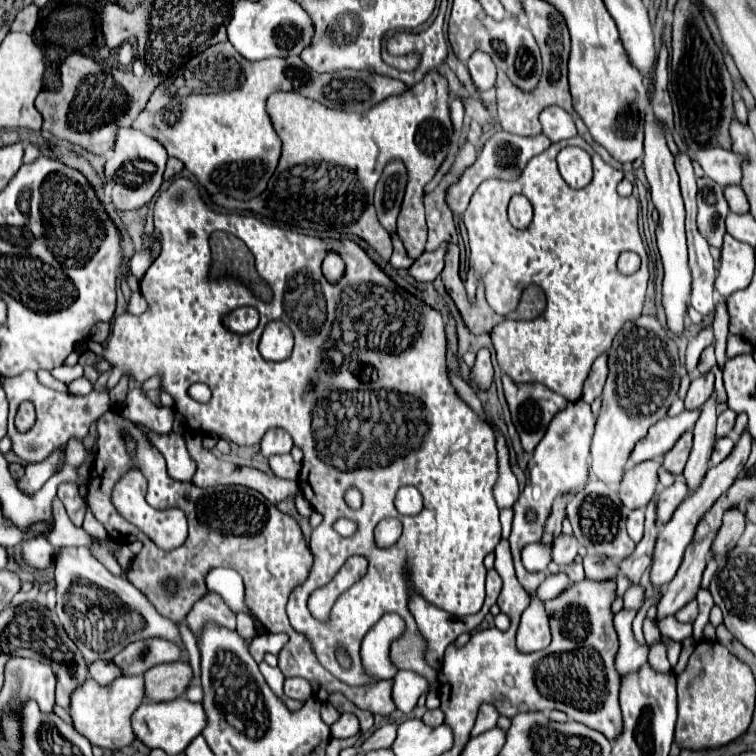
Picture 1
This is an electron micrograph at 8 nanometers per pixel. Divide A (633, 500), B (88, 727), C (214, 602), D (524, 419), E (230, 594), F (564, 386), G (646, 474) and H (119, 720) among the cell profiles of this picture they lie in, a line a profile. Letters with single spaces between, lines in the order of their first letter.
A G
B H
C
D
E
F

